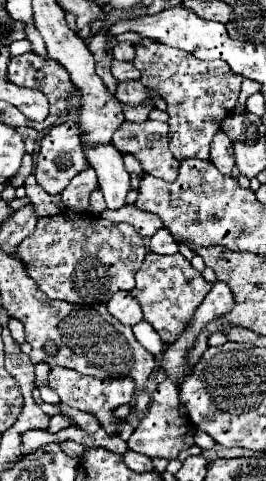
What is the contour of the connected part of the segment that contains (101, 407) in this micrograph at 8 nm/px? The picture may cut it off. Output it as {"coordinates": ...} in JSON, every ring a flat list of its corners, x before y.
{"coordinates":[[54,366,48,374,50,380,50,388,54,388,62,400,62,404,78,408,82,412,88,412,92,416,96,416,96,420,100,422,100,426,106,430,108,436,116,436,120,434,120,422,122,418,114,416,114,410,122,404,128,404,134,400,134,380,132,378,106,378,106,380,98,380,96,376,84,376,78,374,76,370,70,368,58,368]]}

